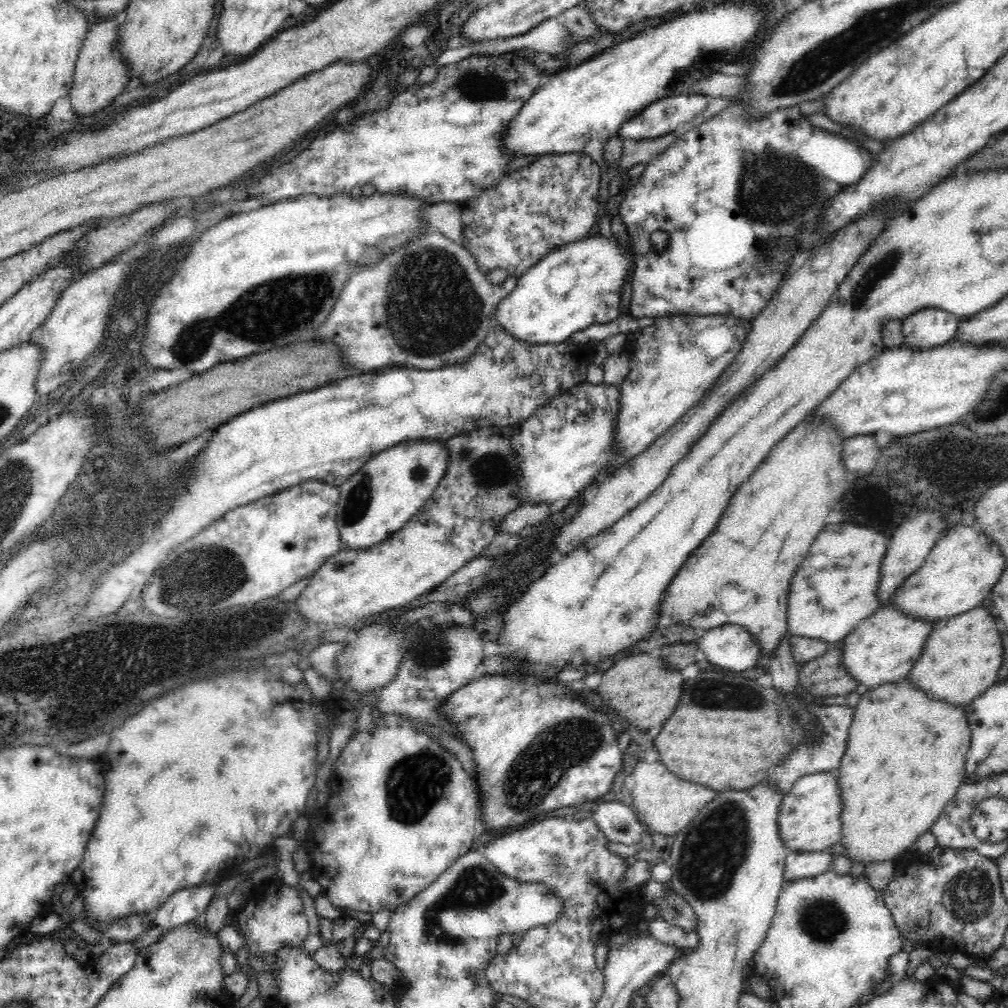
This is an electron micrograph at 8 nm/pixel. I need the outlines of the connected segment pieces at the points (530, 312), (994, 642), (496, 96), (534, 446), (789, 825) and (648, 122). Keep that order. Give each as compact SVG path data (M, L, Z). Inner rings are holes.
M594 232L591 238L569 243L548 253L522 276L517 277L514 290L499 303L493 320L516 341L531 342L532 345L558 344L569 340L578 330L616 320L621 315L621 292L624 284L636 271L634 246L632 238L628 237L629 246L626 247L614 236L608 239Z
M978 606L952 618L936 621L931 632L932 638L928 638L926 646L922 646L924 654L920 654L918 662L908 672L906 681L912 680L916 686L924 686L924 690L928 690L928 694L936 694L936 698L970 704L998 680L996 674L1004 648L996 620L985 607Z
M520 51L519 56L514 56L514 52L504 52L504 54L480 54L480 55L474 55L474 56L468 56L468 58L462 58L462 60L458 60L458 62L453 62L452 64L444 65L443 69L439 73L439 75L436 77L436 80L432 82L432 84L428 84L428 86L424 86L424 88L420 88L420 90L412 90L412 86L409 86L405 91L402 91L402 94L398 94L394 100L392 100L392 106L388 108L388 110L382 110L382 112L378 112L378 114L366 114L364 118L360 116L360 118L356 118L352 124L348 124L346 128L338 128L338 130L334 130L334 132L330 132L328 136L324 136L324 138L318 138L316 142L312 142L308 148L294 160L294 162L290 162L288 166L280 166L280 168L276 168L272 174L268 174L268 176L264 176L258 184L254 184L254 186L250 186L250 194L264 194L268 200L266 202L270 202L270 204L274 204L274 202L280 202L287 200L288 198L295 198L302 194L317 194L320 198L332 196L332 194L339 194L344 193L348 194L354 186L362 186L362 184L366 184L366 182L372 182L374 186L376 186L377 192L380 194L393 194L396 192L403 192L403 194L407 194L408 197L417 197L417 198L423 198L423 200L427 200L428 202L455 202L455 203L461 203L468 201L469 199L472 199L476 197L477 195L480 195L484 192L484 190L489 189L490 187L494 186L496 183L499 183L504 177L507 177L507 174L510 173L508 171L508 167L513 161L513 156L511 154L507 154L505 150L501 150L499 148L499 144L501 143L501 138L504 136L505 132L508 130L508 126L511 123L511 120L516 116L517 112L521 109L521 106L524 106L525 102L528 102L528 99L542 86L540 85L540 80L542 80L542 76L544 75L544 70L541 70L541 68L537 67L537 63L534 60L526 60L526 58L520 58Z
M584 381L564 394L550 399L544 406L538 407L535 413L519 425L513 425L511 444L519 456L520 480L516 497L524 503L547 502L554 504L556 500L572 498L584 490L597 474L616 458L613 444L617 411L619 411L619 387L614 384L599 385Z
M826 772L801 777L790 792L782 796L776 825L787 851L820 852L840 842L840 794L838 778L833 772Z
M691 94L650 103L638 116L626 120L619 130L620 137L639 141L670 134L682 124L699 124L708 101L703 94Z

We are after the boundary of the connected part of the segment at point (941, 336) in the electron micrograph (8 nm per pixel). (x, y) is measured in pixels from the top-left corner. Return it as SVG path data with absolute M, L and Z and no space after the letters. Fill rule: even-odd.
M922 309L901 322L904 348L926 350L953 340L959 318L940 309Z

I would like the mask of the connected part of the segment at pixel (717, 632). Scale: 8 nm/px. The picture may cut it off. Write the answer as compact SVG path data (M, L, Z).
M737 624L709 629L698 641L708 662L727 672L748 670L762 657L759 642Z

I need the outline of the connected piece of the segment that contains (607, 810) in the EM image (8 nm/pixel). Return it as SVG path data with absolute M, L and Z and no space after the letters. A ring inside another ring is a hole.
M624 802L596 804L592 817L596 827L606 835L607 842L636 846L640 844L642 833L647 830L637 817L634 807Z

